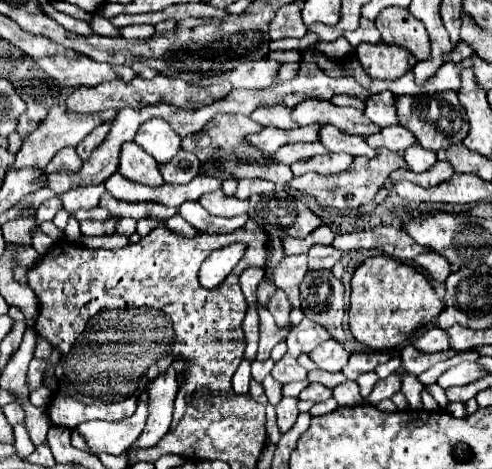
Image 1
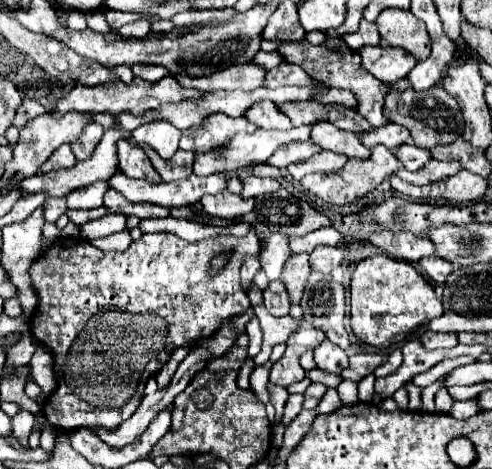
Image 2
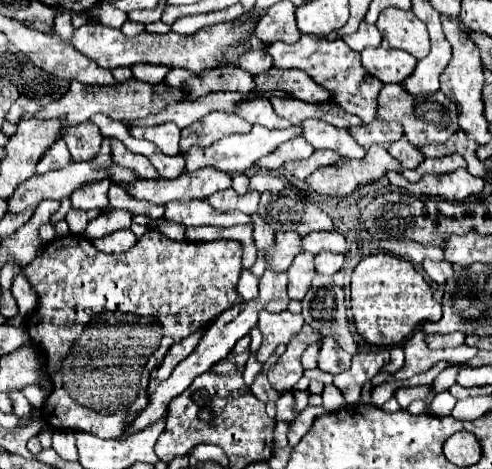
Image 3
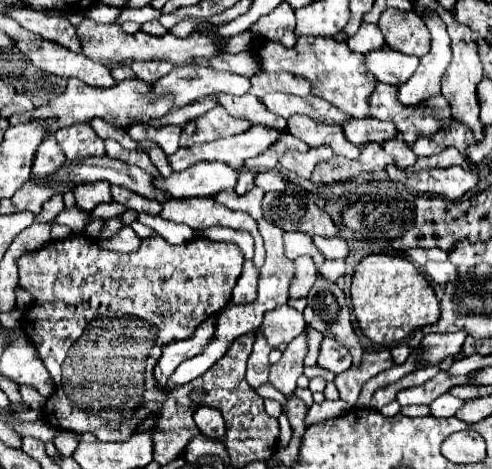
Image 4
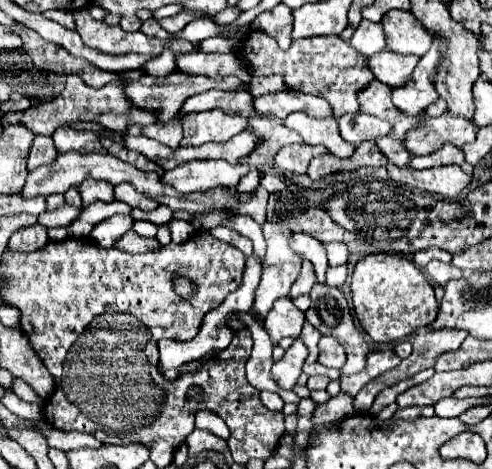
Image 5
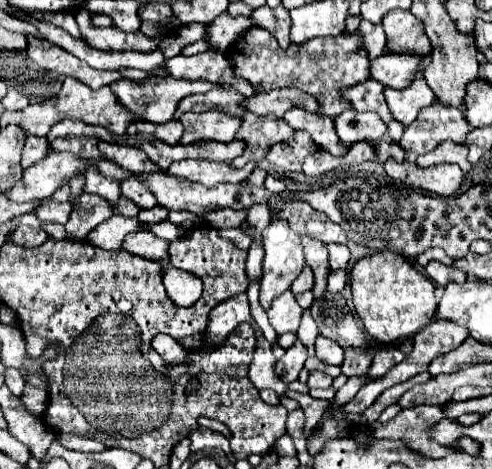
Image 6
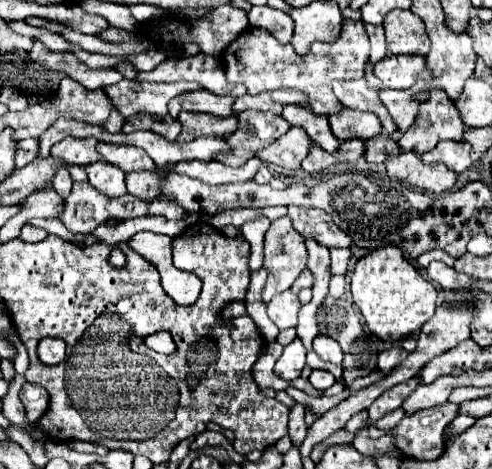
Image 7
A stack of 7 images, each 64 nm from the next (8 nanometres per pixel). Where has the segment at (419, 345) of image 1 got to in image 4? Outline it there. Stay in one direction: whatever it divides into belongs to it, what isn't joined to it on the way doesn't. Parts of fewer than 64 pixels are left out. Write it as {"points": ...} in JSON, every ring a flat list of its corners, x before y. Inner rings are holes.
{"points":[[452,332,452,334,426,334,422,340,422,354,428,364,438,364,450,354,462,350,466,332]]}

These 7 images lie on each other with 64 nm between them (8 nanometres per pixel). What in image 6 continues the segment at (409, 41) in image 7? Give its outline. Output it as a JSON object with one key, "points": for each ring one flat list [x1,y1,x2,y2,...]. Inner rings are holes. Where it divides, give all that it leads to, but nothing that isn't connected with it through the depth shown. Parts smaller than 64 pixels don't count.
{"points":[[392,10,382,20,388,50,396,54,416,54,426,56,432,52,430,40,424,32,424,26,408,10]]}

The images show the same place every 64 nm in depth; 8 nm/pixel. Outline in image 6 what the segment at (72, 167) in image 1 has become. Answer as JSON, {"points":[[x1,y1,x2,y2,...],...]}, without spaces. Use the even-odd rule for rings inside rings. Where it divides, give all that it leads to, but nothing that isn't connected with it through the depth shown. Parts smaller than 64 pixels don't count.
{"points":[[28,136,28,140,26,140,26,154,22,156,22,168,28,168,30,164,36,164,44,156,48,156,50,152,52,152,52,146,50,146,48,138]]}

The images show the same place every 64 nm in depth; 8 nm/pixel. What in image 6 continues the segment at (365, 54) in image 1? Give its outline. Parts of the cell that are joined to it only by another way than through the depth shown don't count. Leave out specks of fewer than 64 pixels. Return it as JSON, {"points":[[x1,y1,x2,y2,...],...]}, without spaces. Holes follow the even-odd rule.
{"points":[[388,52,370,62,370,72,374,80,382,82,388,88,406,88,414,80,420,60,420,56]]}

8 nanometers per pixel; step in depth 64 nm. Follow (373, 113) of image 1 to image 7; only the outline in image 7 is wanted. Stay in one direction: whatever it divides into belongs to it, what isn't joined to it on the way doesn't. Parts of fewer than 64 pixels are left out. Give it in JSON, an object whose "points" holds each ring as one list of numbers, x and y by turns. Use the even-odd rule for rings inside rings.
{"points":[[344,20,342,32,336,42,314,42,307,57,294,52,292,44,278,44,278,40,266,32,264,28,248,28,242,32,222,54,226,62,226,76,232,84,244,84,248,94,260,94,262,90,276,90,276,88,290,88,300,90,310,98,310,108,316,114,332,114,344,108,340,100,336,100,332,92,332,74,338,72,338,80,358,80,364,76,364,68,368,64,368,34,364,24,358,20]]}

